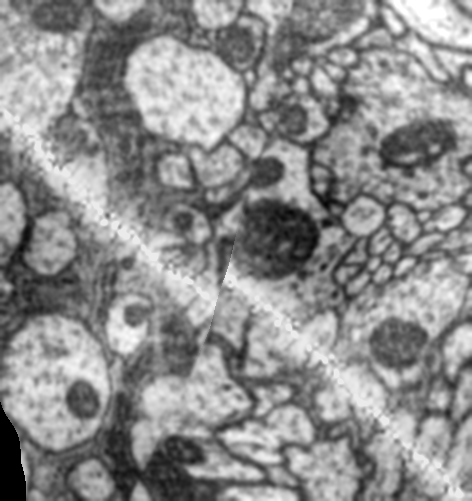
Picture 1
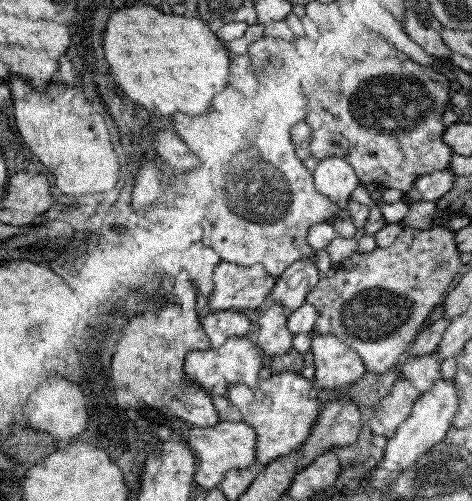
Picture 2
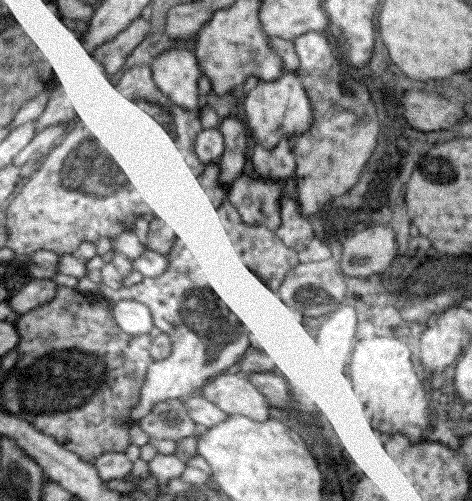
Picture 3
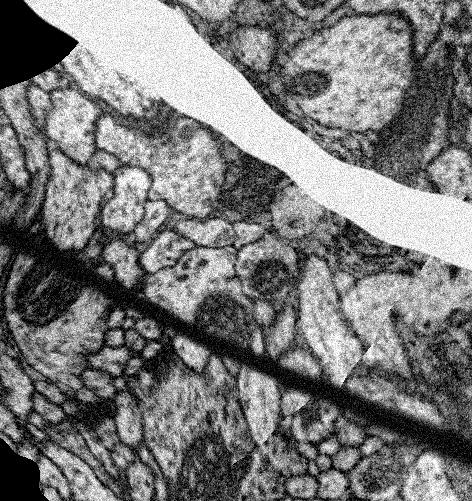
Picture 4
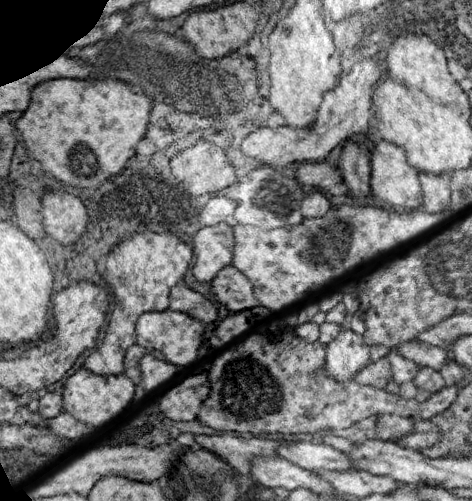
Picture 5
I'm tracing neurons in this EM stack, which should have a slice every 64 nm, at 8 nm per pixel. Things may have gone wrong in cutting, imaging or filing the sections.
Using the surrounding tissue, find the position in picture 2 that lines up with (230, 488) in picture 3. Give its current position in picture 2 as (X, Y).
(198, 27)

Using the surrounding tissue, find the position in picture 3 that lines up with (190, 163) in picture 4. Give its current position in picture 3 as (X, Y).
(338, 149)

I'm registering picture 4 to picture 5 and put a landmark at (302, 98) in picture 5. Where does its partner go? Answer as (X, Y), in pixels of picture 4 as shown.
(356, 314)

